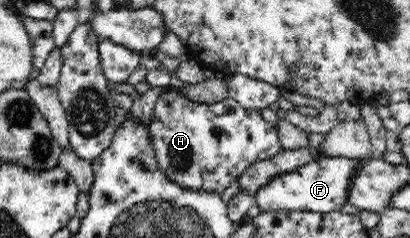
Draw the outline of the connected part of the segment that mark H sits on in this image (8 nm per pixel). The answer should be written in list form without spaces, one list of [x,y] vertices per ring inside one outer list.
[[[170,86],[158,96],[147,127],[160,172],[173,184],[197,191],[222,193],[253,162],[282,150],[277,128],[264,120],[259,110],[240,106],[230,97],[215,103],[199,102]]]

